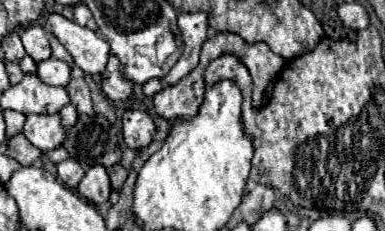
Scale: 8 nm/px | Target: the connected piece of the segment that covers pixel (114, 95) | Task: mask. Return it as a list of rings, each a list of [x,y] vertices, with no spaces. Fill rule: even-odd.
[[[109,57],[107,69],[101,73],[101,91],[111,101],[125,101],[133,93],[133,83],[121,77],[117,57]]]

